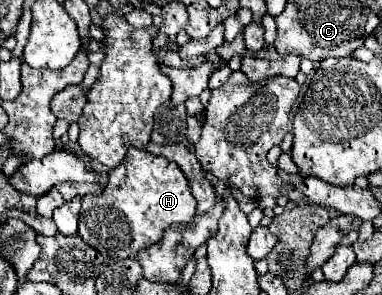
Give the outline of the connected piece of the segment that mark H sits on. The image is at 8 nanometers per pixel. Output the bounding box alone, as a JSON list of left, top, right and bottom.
[79,146,197,258]

